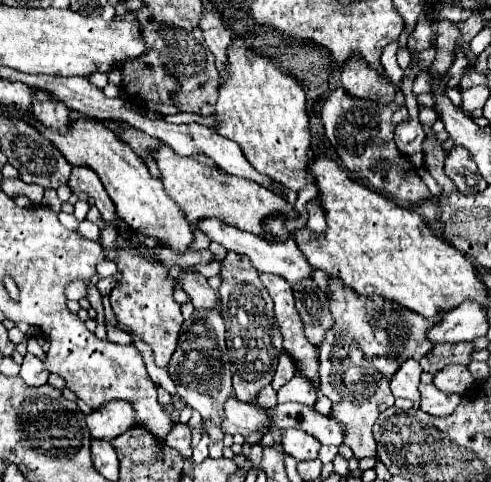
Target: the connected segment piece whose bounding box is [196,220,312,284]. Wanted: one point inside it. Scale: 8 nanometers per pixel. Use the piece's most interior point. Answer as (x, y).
(284, 259)

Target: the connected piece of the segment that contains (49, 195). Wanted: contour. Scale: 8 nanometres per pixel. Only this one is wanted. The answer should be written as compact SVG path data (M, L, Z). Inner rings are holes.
M46 189L44 191L44 196L41 201L41 204L43 206L50 208L56 213L61 212L62 203L59 201L57 191L54 189Z

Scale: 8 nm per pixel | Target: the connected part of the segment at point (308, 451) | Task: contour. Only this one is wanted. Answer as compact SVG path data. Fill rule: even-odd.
M290 428L282 432L282 450L286 450L286 454L296 458L298 462L314 460L318 456L320 442L316 442L316 438L312 438L310 434L304 434L302 430Z

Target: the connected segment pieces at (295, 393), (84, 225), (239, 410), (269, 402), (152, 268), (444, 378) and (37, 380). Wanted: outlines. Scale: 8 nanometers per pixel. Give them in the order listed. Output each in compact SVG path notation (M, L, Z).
M296 374L288 384L284 384L278 390L278 402L280 404L284 404L284 402L298 402L298 404L314 406L316 398L318 398L318 390L302 374Z
M88 220L80 222L80 230L78 230L78 232L84 234L86 238L90 238L90 240L96 240L96 242L100 244L100 230L98 230L98 226L94 226L92 222L88 222Z
M228 398L228 402L224 402L224 422L222 422L222 432L234 436L234 434L242 434L242 436L250 436L252 432L256 432L260 428L260 424L266 420L266 416L256 410L250 404L244 404L236 398Z
M268 384L268 386L258 394L258 402L260 402L262 406L266 406L266 408L276 406L276 392L272 390L272 386L270 386L270 384Z
M106 226L102 230L102 244L106 248L114 248L120 252L120 270L122 270L122 282L112 290L110 302L116 312L116 318L120 324L126 324L132 328L133 333L142 338L152 350L156 366L166 368L178 342L180 326L184 322L180 304L174 302L172 294L176 288L176 280L170 280L166 276L166 266L148 260L142 254L152 254L148 248L132 248L126 238L122 238L114 228Z
M444 366L444 370L440 370L440 374L434 376L434 384L444 392L464 396L472 388L474 378L466 366Z
M26 354L24 362L20 366L20 376L28 380L30 386L42 386L48 382L48 372L44 370L44 364L40 358L36 358L34 354Z

